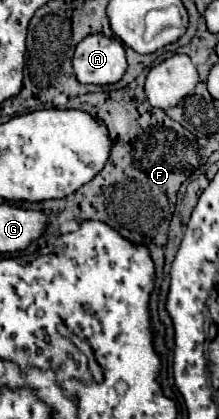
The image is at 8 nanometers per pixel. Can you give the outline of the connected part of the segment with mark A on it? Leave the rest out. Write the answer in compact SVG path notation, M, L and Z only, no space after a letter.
M86 36L74 52L74 74L82 84L106 86L118 82L126 72L126 54L118 38Z

